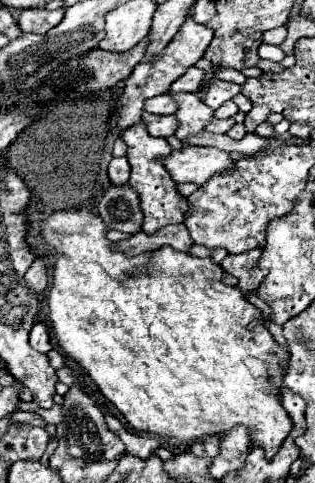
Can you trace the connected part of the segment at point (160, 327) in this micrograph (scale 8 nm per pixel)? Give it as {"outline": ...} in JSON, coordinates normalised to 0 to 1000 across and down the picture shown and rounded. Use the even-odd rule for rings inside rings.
{"outline":[[[244,431],[244,435],[181,435],[149,443],[143,455],[130,455],[130,497],[143,501],[162,534],[162,555],[168,555],[168,588],[156,600],[156,663],[168,671],[168,687],[181,700],[181,712],[194,716],[200,733],[251,754],[289,787],[308,795],[321,816],[365,836],[365,845],[397,861],[397,870],[416,878],[416,886],[441,894],[479,894],[498,903],[537,903],[562,907],[568,915],[619,915],[644,903],[663,899],[695,899],[708,890],[727,890],[746,878],[778,878],[790,886],[803,919],[829,923],[841,932],[848,952],[879,940],[892,915],[911,907],[911,899],[930,886],[930,874],[917,870],[917,857],[886,832],[886,803],[898,799],[898,766],[892,749],[911,741],[911,729],[867,704],[848,679],[816,679],[816,687],[778,687],[790,663],[816,654],[816,638],[790,629],[771,613],[771,605],[752,592],[714,592],[702,584],[708,555],[683,547],[670,534],[619,534],[594,522],[562,522],[543,509],[517,509],[486,522],[454,522],[435,530],[403,530],[378,518],[365,518],[365,501],[340,493],[340,464],[327,460],[321,447],[302,447],[276,431]]]}

